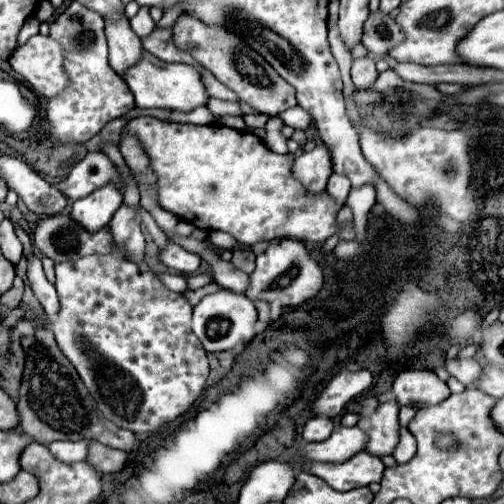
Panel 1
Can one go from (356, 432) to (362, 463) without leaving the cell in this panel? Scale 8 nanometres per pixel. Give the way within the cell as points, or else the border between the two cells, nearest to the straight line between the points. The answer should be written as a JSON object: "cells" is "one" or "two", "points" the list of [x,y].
{"cells":"two","points":[[303,464],[309,460],[319,461],[320,463],[344,462],[345,460],[351,459],[354,455],[357,455],[359,452],[367,451]]}

